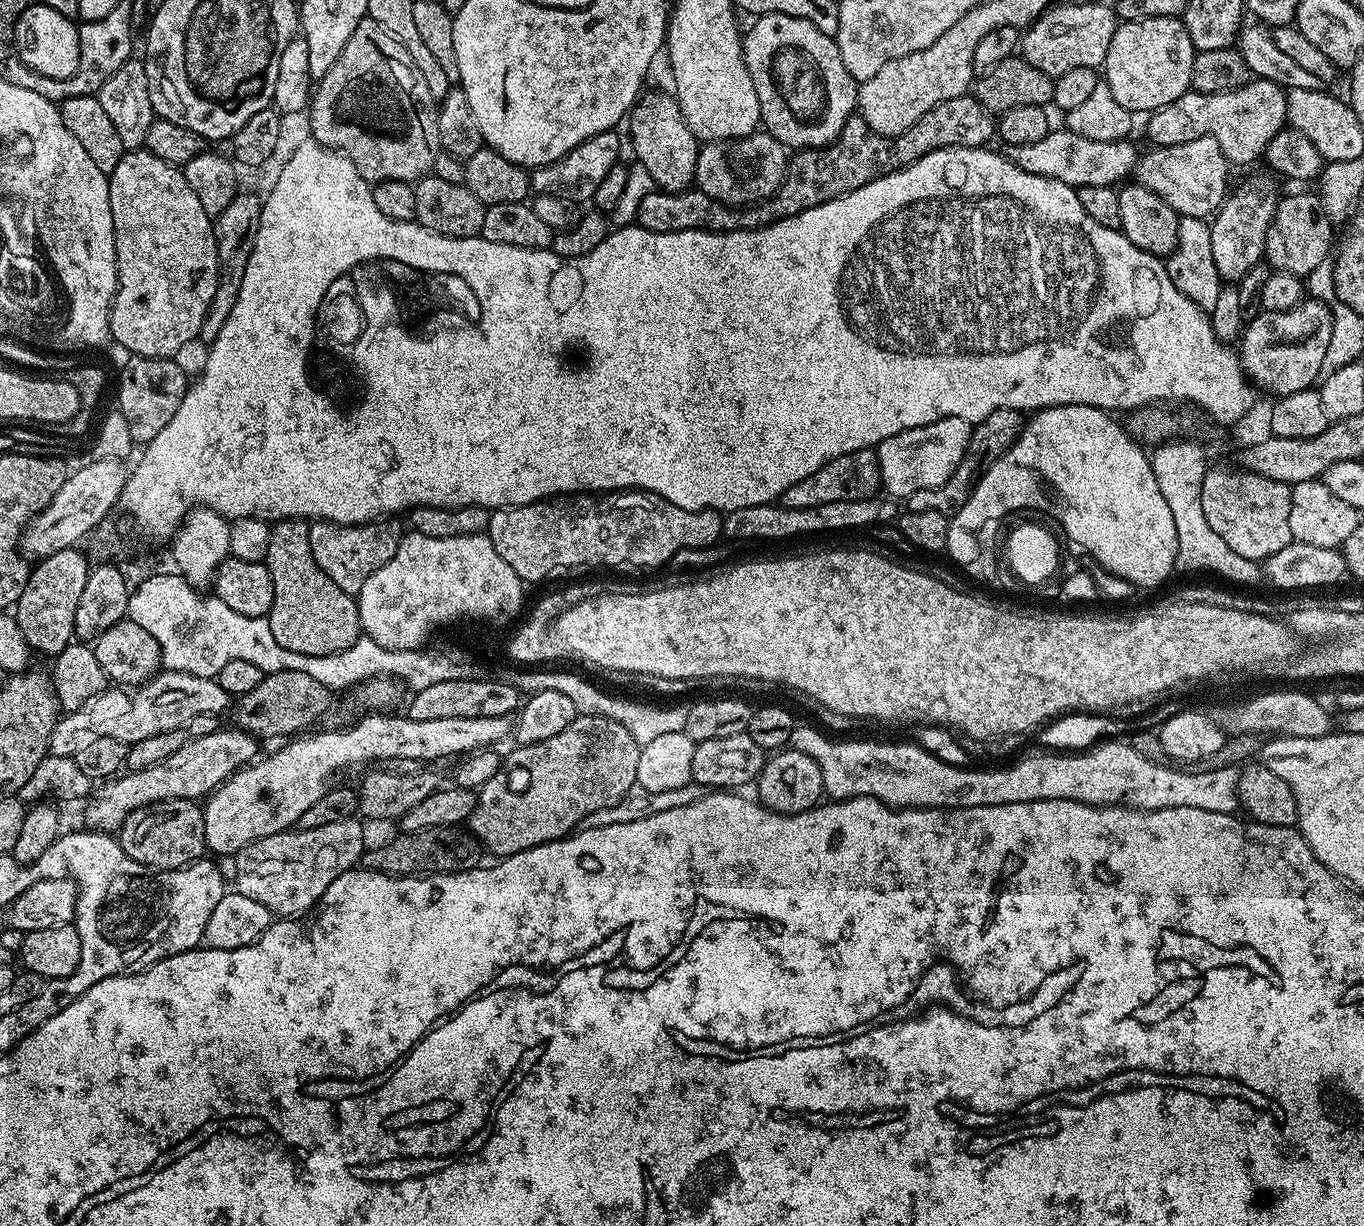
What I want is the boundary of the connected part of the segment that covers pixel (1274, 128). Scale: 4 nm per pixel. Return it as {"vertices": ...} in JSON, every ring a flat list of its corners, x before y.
{"vertices":[[1252,79,1249,84,1242,86,1237,92,1223,92,1222,94,1202,94,1191,90,1184,92,1182,98,1170,102,1170,106,1162,106,1157,112,1151,113,1148,120,1148,136,1157,148,1178,146,1182,142,1194,142,1194,138,1213,136,1218,138,1218,146,1226,154,1229,165,1252,164,1264,155,1264,148,1276,134,1288,124,1286,102,1288,97,1285,89,1275,84,1273,80]]}

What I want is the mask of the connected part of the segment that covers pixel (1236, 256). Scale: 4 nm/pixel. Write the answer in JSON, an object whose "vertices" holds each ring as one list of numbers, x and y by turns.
{"vertices":[[1260,180,1257,184,1244,184,1240,189,1233,191,1221,204,1219,212,1211,217,1212,233,1210,243,1214,249,1214,266,1218,266,1218,274,1221,281,1239,282,1254,265,1264,260,1264,247,1266,246,1266,234,1270,230,1270,224,1276,213,1278,195,1272,189,1268,180]]}

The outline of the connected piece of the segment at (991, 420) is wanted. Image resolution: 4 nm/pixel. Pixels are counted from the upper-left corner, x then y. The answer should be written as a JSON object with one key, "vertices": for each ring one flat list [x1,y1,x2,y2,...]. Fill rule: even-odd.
{"vertices":[[999,408,994,410,994,414,986,414,986,418,982,418,973,427,970,442,966,446,966,454,962,462,958,462,958,470,954,470,954,474,950,474,950,478,946,478,942,486,930,490,918,490,914,495,907,497,907,511,938,510,938,514,950,518,955,512,962,510,962,506,966,506,970,494,976,489,978,482,986,474,986,470,990,470,990,466,994,466,994,462,1002,458,1006,447,1004,428,1014,427,1016,416,1018,417,1018,412,1015,408]]}

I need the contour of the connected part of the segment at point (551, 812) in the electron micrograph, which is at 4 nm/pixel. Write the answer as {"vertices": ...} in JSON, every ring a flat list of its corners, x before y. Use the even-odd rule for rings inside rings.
{"vertices":[[577,714,574,722,570,722,570,726,566,726,566,730,561,730,558,734,554,734,554,738,546,738,546,742,522,744,513,747,513,749,509,756,505,755,503,757,500,769,497,770,494,776,476,792,476,805,466,821,467,831,475,836,481,849,485,853,493,852,493,857,496,858,513,856,522,850,530,850,539,844,549,844,552,840,563,840,573,829,583,825,584,819,590,814,594,814,594,810,602,810,606,806,614,806,614,802,618,802,618,798,622,798,622,794,626,794,626,790,630,790,637,783,636,775,638,774,640,743,636,741,634,734,630,734,630,730,626,730,626,726,622,726,622,722,614,722,605,716,581,716]]}

